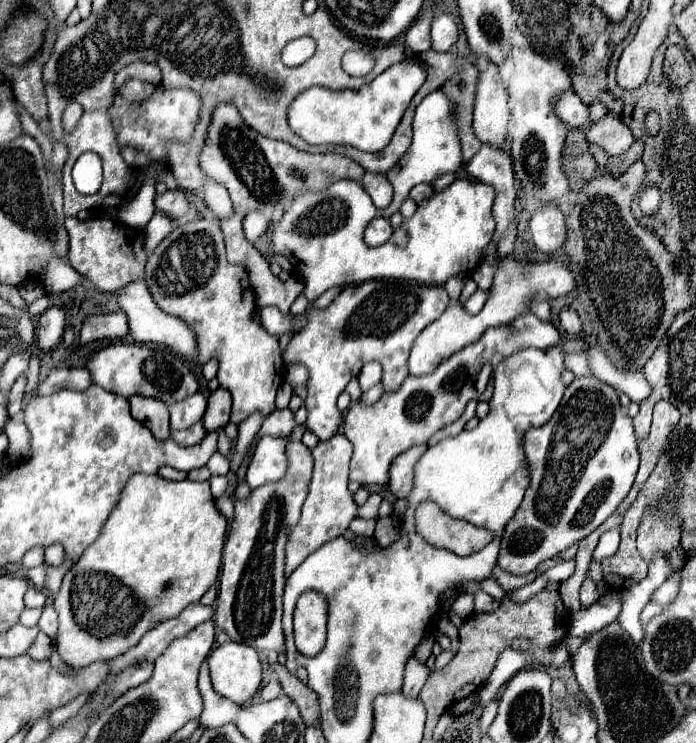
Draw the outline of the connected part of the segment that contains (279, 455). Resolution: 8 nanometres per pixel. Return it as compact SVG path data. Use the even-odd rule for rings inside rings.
M272 436L260 438L254 458L246 472L246 480L248 480L250 488L258 488L262 484L276 482L284 476L284 472L288 468L286 444L288 444L288 438L272 438Z

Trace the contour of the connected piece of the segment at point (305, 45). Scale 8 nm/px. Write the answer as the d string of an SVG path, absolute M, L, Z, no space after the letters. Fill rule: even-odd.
M314 40L291 41L282 51L282 61L289 67L298 66L313 56L315 48Z

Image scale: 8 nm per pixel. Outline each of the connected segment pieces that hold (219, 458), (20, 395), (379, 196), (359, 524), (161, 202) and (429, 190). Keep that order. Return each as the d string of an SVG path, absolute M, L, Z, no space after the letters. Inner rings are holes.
M218 450L212 454L212 458L208 460L208 468L212 474L228 474L228 458L224 454L220 454Z
M22 374L16 384L12 386L10 390L10 396L8 396L8 412L12 416L16 416L20 410L22 410L22 400L24 400L24 390L26 390L26 374Z
M366 174L362 180L366 192L372 196L374 204L382 210L392 202L392 184L384 174Z
M354 518L354 520L350 522L350 530L356 532L356 534L362 534L362 536L372 536L372 534L374 534L374 528L376 528L376 520Z
M168 190L156 196L156 210L166 212L172 218L184 218L192 208L192 200L188 192L182 190Z
M420 184L420 186L414 186L414 188L412 188L412 192L410 192L410 198L412 198L416 204L420 204L422 200L430 198L432 194L434 194L434 188L432 188L430 184Z

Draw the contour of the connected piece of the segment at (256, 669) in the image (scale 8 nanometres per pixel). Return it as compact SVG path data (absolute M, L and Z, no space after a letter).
M224 642L208 656L214 690L234 704L246 704L262 682L262 664L252 646Z

